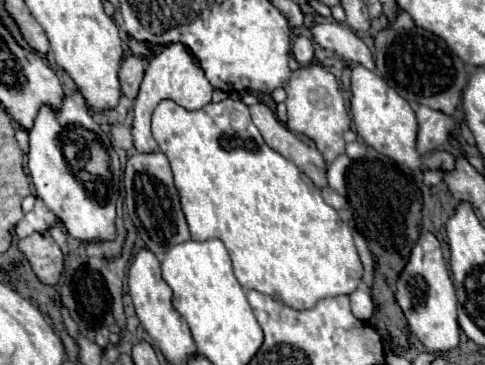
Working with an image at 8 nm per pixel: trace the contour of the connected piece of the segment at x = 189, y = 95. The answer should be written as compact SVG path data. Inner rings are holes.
M182 43L164 45L160 49L160 53L156 53L150 59L148 69L144 73L144 81L140 85L140 93L136 97L134 125L132 125L132 135L134 135L134 147L136 147L136 151L148 153L148 151L156 151L158 149L158 145L156 145L152 133L150 133L150 117L152 117L152 111L156 109L156 105L162 99L174 99L184 109L200 109L200 107L204 107L204 105L210 103L212 91L214 89L208 83L208 79L204 77L204 71L200 69L200 65L196 63L196 59L188 53L188 49Z

